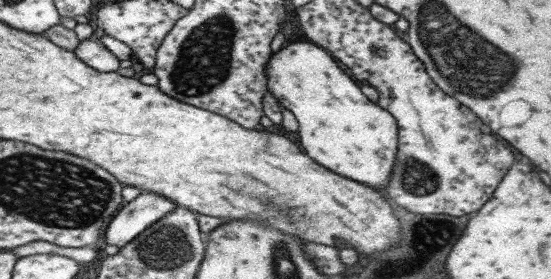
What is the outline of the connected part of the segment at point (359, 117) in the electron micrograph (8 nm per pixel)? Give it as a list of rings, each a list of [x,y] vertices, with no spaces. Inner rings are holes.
[[[311,41],[283,44],[281,50],[273,53],[269,59],[267,73],[269,92],[283,110],[289,109],[295,113],[301,123],[301,145],[315,161],[321,161],[321,165],[327,169],[333,169],[343,177],[355,179],[377,191],[389,187],[400,153],[400,125],[388,110],[365,95],[364,90],[337,65],[331,53]]]

